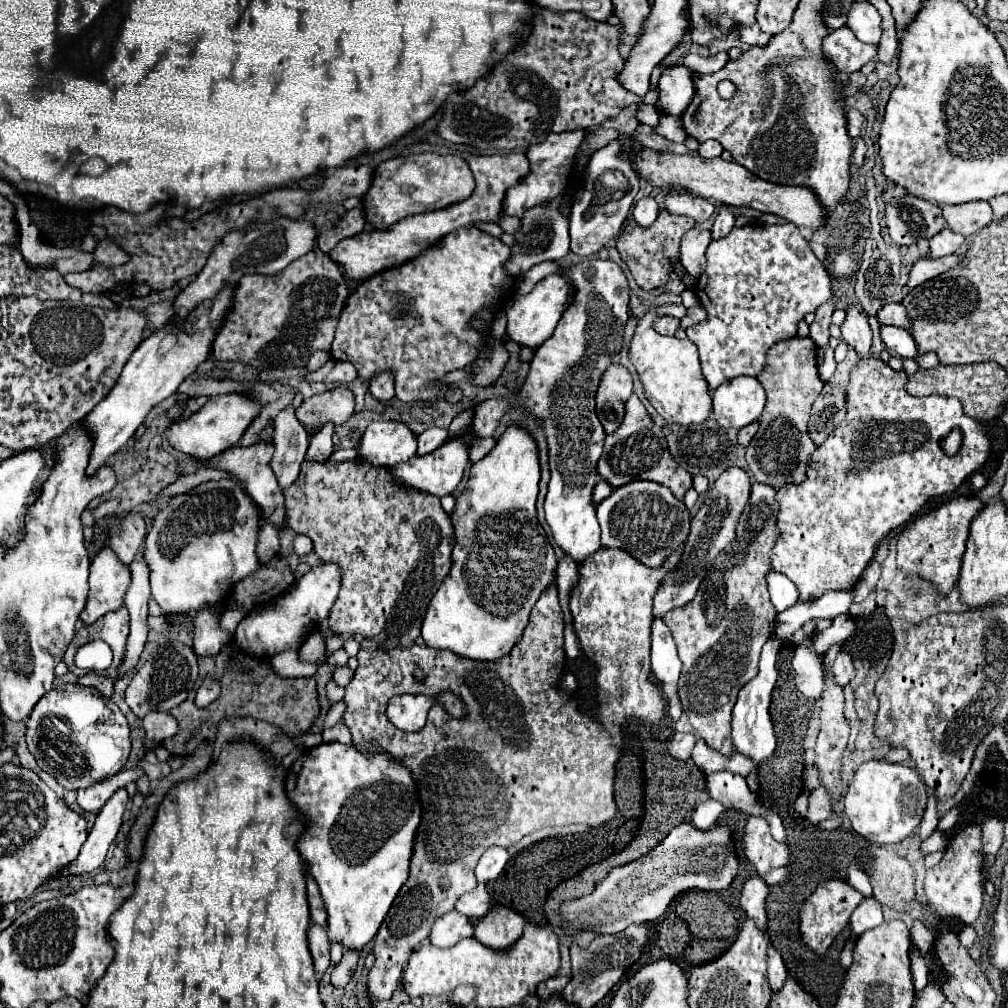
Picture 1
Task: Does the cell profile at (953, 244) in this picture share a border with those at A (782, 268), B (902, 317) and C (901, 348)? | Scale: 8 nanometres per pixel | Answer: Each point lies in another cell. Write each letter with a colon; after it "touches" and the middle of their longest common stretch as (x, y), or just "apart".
A: apart
B: apart
C: apart

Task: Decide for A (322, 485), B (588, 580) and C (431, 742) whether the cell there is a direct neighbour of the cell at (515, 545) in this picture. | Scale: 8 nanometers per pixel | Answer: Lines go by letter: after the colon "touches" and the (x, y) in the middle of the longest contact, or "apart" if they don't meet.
A: touches (445, 575)
B: apart
C: touches (502, 656)

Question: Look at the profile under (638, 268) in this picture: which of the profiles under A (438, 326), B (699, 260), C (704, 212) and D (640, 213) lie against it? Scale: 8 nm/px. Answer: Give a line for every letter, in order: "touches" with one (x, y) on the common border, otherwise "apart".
A: apart
B: touches (680, 242)
C: touches (682, 214)
D: touches (640, 224)

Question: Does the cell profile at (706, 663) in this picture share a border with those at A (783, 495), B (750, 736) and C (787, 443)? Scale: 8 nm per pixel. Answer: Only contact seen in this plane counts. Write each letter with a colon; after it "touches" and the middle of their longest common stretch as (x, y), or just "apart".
A: touches (776, 529)
B: touches (741, 688)
C: touches (764, 483)

